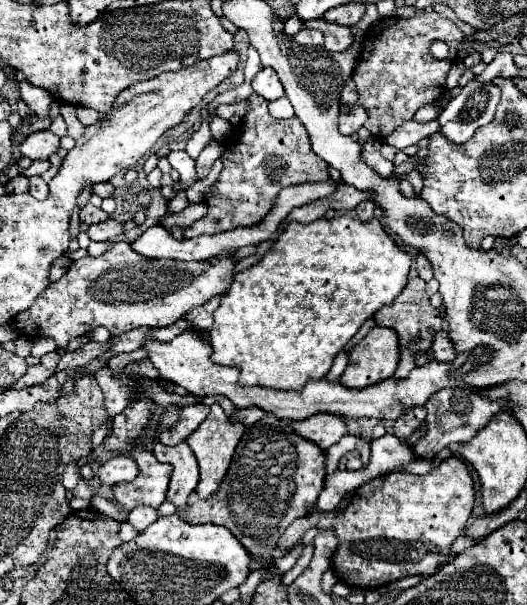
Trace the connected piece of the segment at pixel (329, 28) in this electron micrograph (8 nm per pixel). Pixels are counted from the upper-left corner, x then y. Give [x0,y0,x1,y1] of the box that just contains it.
[304,19,354,51]

